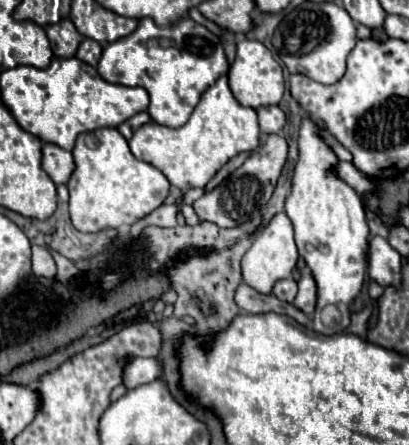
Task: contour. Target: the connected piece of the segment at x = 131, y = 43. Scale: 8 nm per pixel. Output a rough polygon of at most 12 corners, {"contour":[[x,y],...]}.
{"contour":[[143,17],[103,47],[109,83],[147,89],[147,113],[185,125],[225,75],[221,39],[191,17]]}

